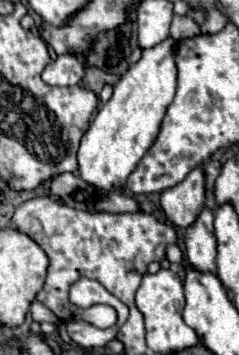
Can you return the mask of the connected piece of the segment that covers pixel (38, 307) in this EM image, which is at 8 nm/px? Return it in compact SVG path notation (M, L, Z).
M38 300L32 302L30 312L32 312L32 318L34 318L36 322L56 322L54 312L50 312L50 310L48 310L42 302L38 302Z

